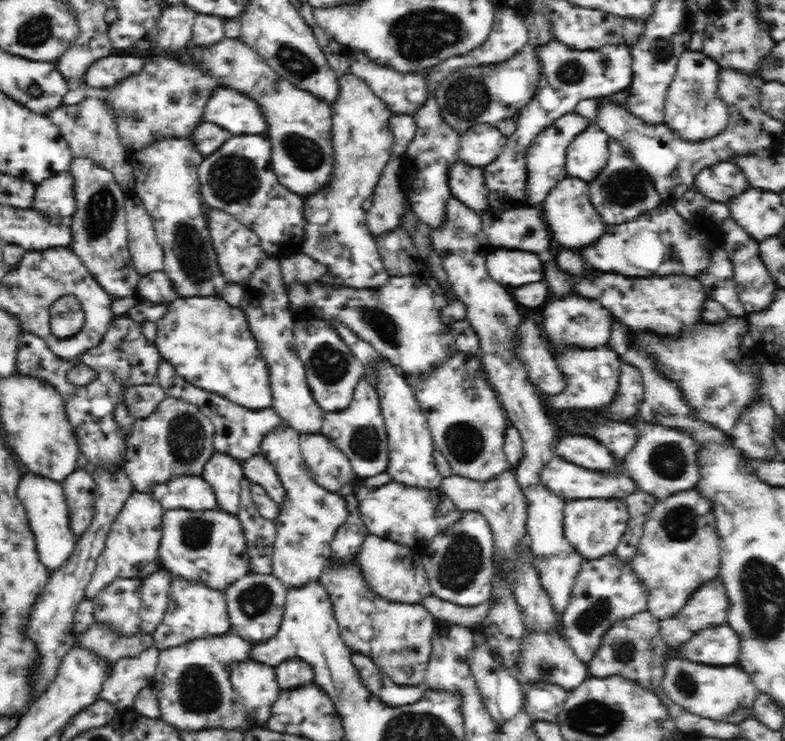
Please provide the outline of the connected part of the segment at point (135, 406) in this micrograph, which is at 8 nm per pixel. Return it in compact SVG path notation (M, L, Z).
M156 382L147 385L133 385L123 393L130 415L136 416L138 419L144 419L152 414L156 404L167 396L166 391Z

